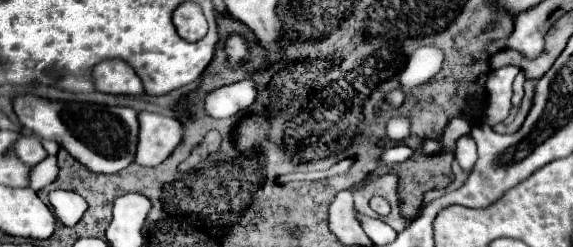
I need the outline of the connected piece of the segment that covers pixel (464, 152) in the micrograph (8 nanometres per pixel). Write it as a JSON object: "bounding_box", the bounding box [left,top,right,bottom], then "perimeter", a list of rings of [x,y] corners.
{"bounding_box":[454,136,478,170],"perimeter":[[[462,136],[462,138],[458,140],[458,146],[456,146],[456,150],[454,150],[454,156],[456,156],[458,164],[460,164],[464,170],[472,170],[474,164],[476,164],[476,158],[478,158],[474,138]]]}

